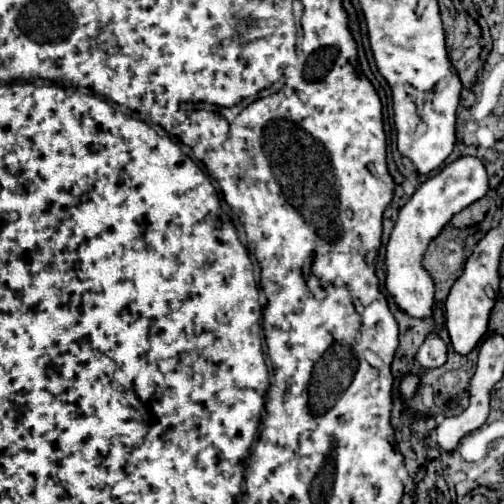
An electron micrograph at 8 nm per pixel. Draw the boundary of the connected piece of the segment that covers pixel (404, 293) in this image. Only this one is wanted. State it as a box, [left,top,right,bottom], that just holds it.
[386,156,488,318]

